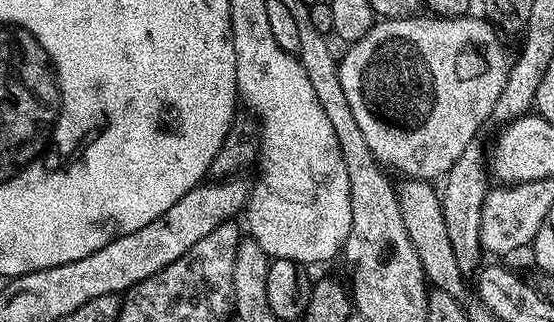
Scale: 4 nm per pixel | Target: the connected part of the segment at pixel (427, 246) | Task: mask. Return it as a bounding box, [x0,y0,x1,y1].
[396,178,465,296]

